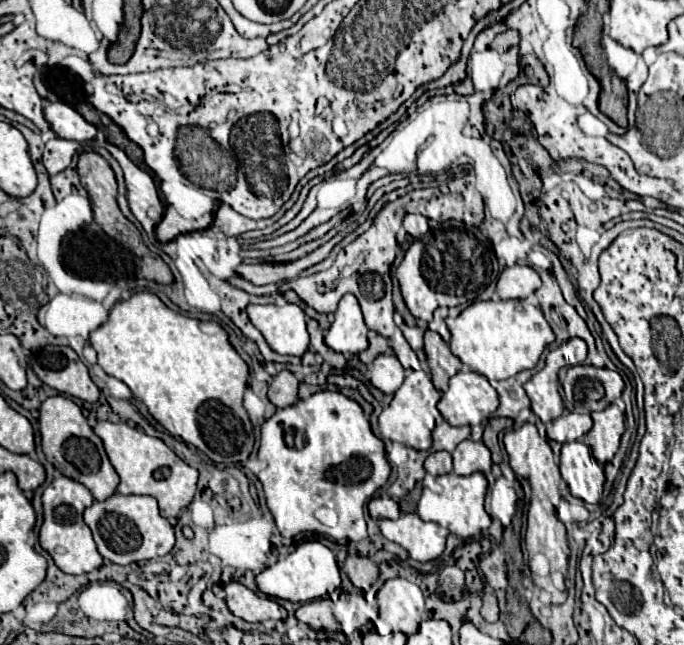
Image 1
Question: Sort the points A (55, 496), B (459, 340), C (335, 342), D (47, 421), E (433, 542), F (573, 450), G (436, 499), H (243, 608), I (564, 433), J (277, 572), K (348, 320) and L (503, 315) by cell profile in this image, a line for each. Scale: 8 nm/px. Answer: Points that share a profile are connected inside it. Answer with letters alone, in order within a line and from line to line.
A
B L
C K
D
E
F
G
H
I
J

